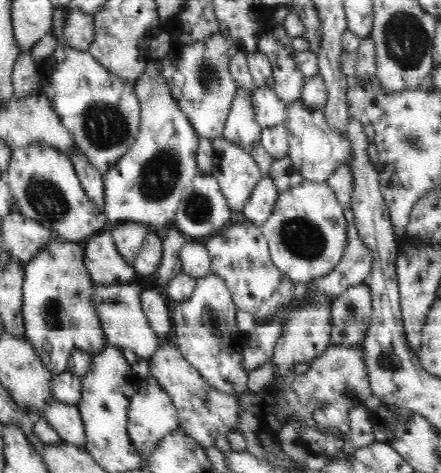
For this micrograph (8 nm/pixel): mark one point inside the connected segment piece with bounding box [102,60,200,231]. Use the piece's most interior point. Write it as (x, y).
(145, 186)

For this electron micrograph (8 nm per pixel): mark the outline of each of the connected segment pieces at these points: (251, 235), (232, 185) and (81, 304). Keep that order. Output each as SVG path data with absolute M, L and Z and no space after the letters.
M245 221L226 226L205 245L211 256L211 272L226 283L236 308L254 315L257 324L282 311L300 289L272 262L268 241L256 224Z
M220 137L212 143L213 175L230 208L240 212L240 208L244 210L245 202L256 184L264 177L263 173L249 152L238 144Z
M53 239L23 268L24 335L43 366L54 376L67 370L72 352L84 351L92 356L100 354L108 345L93 301L96 284L89 278L83 254L82 243Z

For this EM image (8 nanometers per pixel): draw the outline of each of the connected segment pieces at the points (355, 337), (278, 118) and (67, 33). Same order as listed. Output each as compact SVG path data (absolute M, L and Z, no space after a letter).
M364 283L350 286L332 303L330 344L357 347L364 342L373 302L371 290Z
M258 87L251 94L256 123L262 129L280 127L285 122L287 105L267 87Z
M70 10L62 29L64 45L69 46L71 50L88 52L92 40L95 40L95 32L92 16L84 14L81 10Z

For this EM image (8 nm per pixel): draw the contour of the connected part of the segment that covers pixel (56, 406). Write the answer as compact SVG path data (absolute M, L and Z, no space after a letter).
M50 399L41 416L61 436L62 441L84 449L83 422L77 405Z

